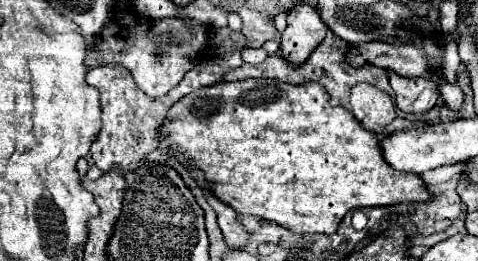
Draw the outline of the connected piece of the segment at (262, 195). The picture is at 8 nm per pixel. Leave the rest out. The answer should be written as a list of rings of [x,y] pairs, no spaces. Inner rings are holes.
[[[244,79],[244,81],[222,81],[222,83],[216,83],[216,85],[210,85],[210,87],[202,87],[194,93],[190,93],[190,95],[186,95],[184,99],[180,99],[176,105],[172,105],[172,109],[168,111],[168,117],[164,121],[164,127],[162,127],[162,135],[166,135],[170,139],[170,149],[180,153],[180,161],[190,159],[190,161],[194,161],[194,167],[198,167],[206,173],[206,179],[210,181],[212,191],[224,203],[234,207],[238,213],[256,215],[260,219],[274,221],[274,223],[290,229],[294,233],[332,235],[332,233],[336,233],[340,221],[344,219],[344,215],[350,209],[432,201],[432,195],[428,193],[422,177],[418,173],[404,173],[404,171],[396,171],[394,167],[390,167],[384,159],[378,135],[364,129],[364,125],[360,125],[360,121],[356,121],[356,117],[352,117],[352,111],[348,111],[346,107],[330,105],[330,95],[326,93],[326,89],[320,83],[310,83],[308,81],[308,83],[302,83],[302,85],[292,85],[292,83],[284,83],[284,81],[278,81],[278,79]]]

